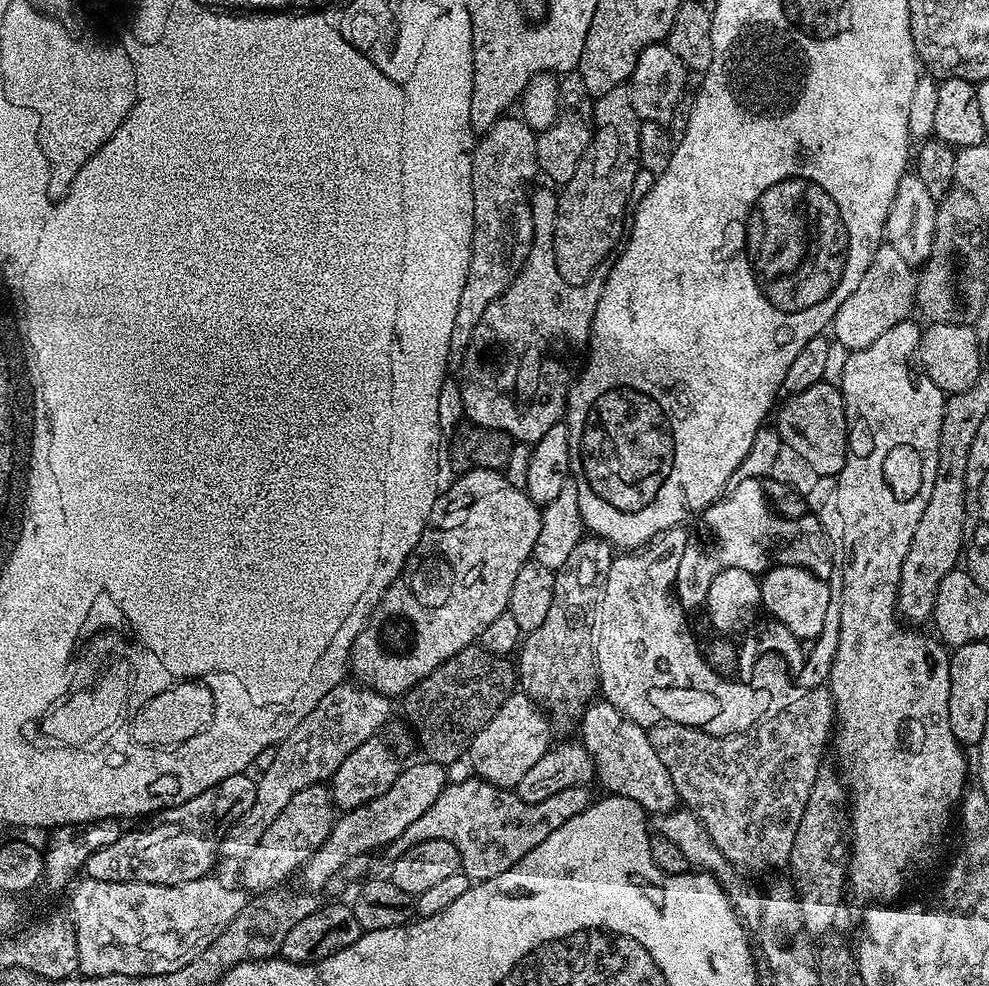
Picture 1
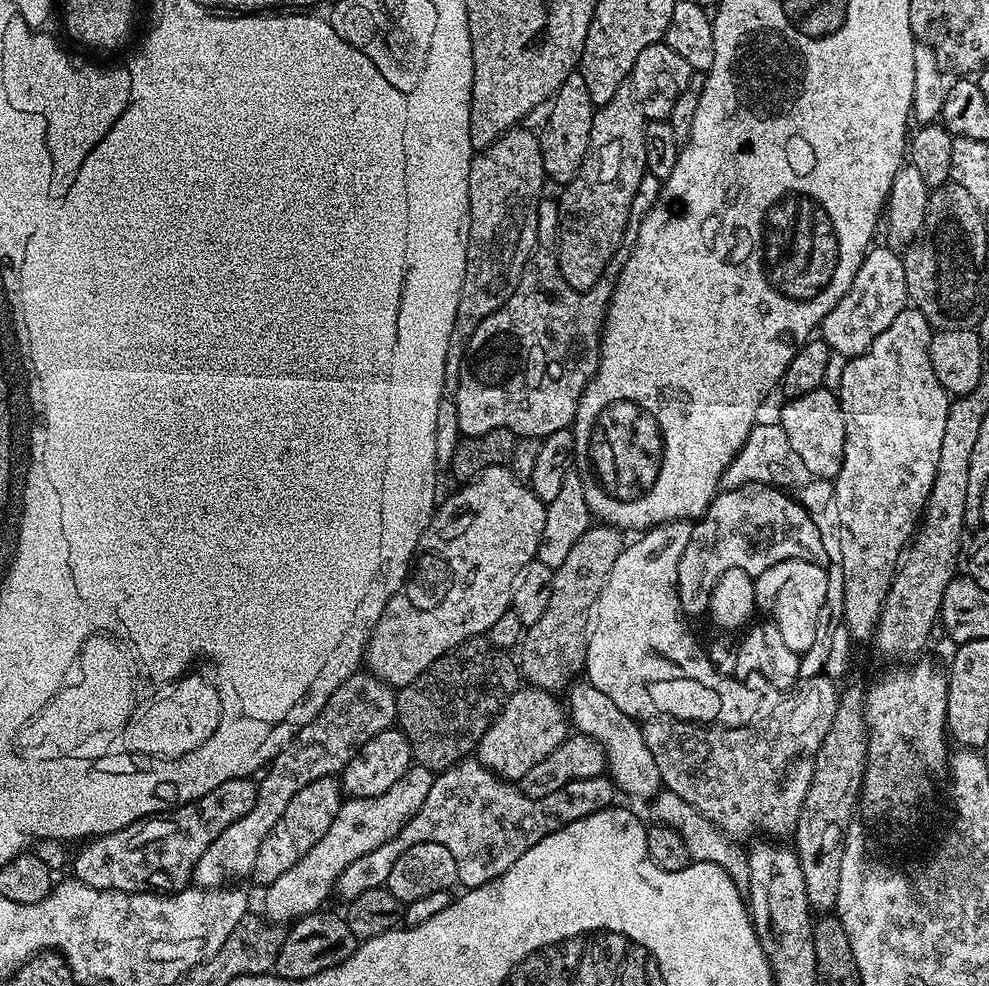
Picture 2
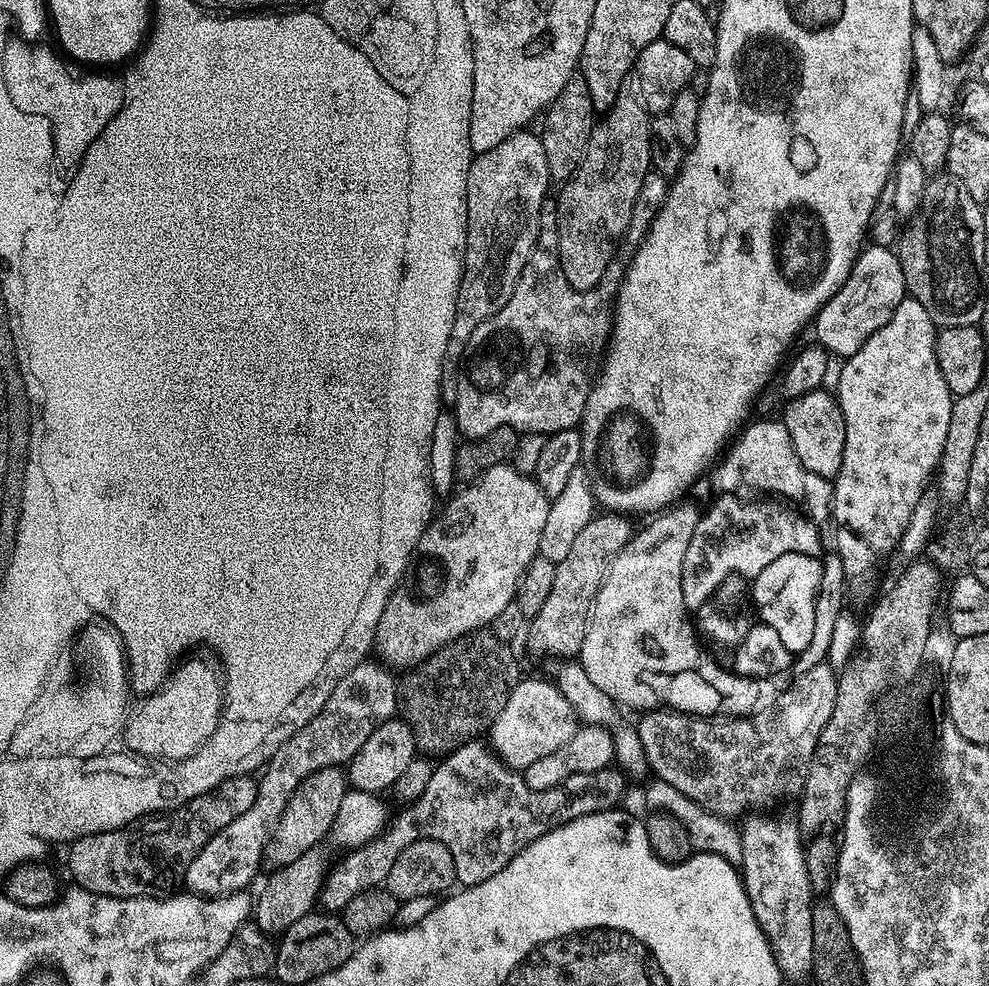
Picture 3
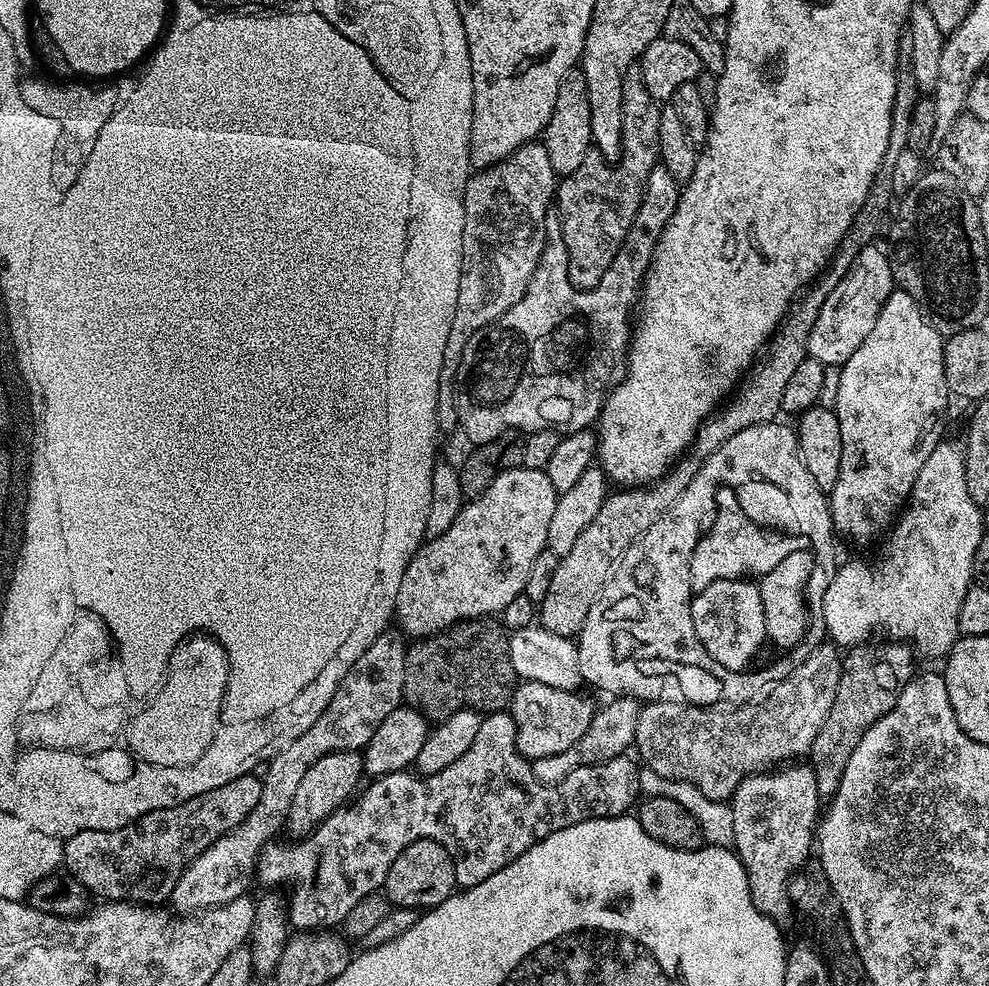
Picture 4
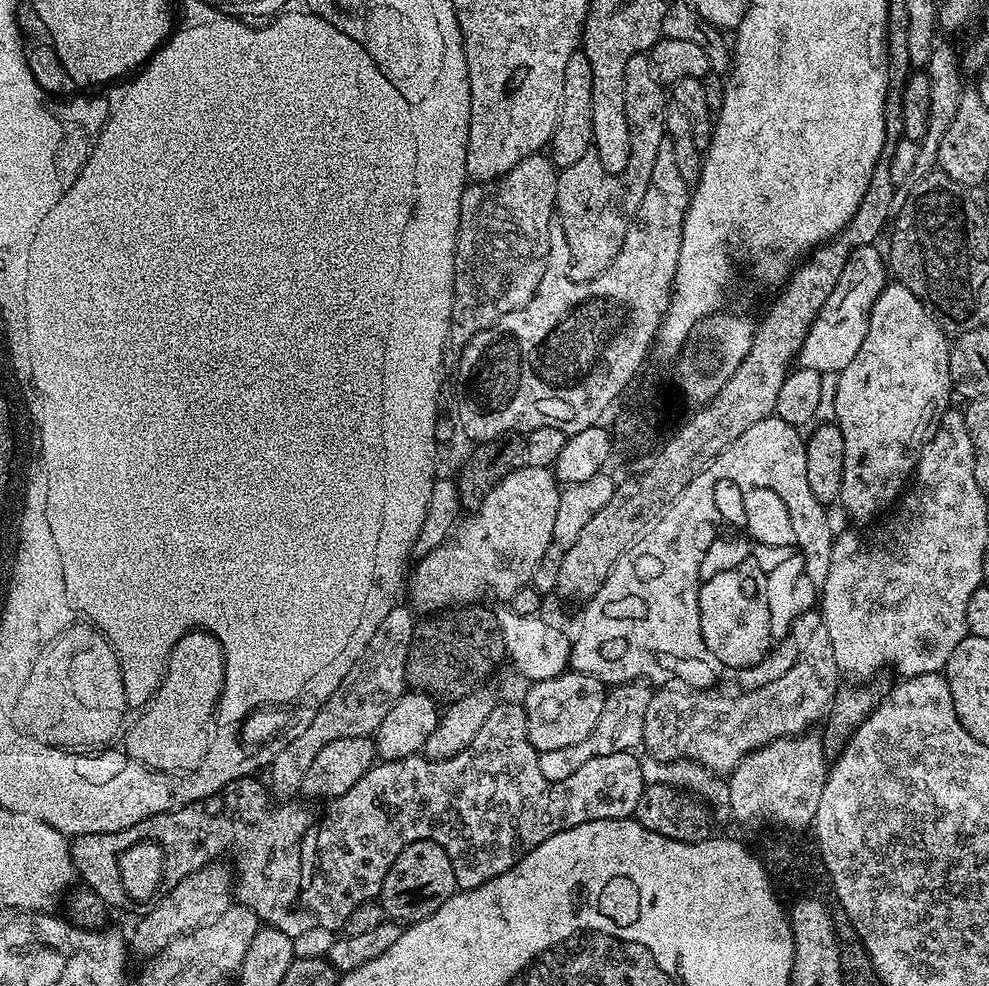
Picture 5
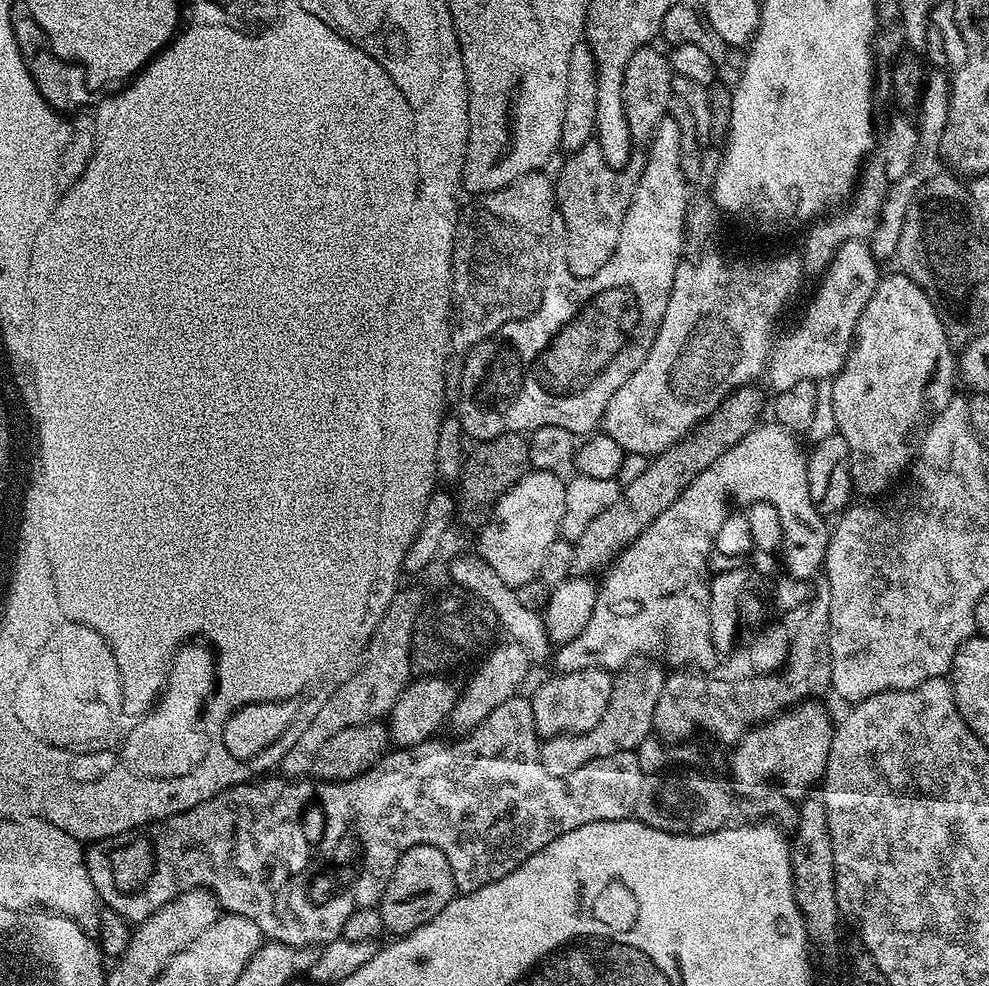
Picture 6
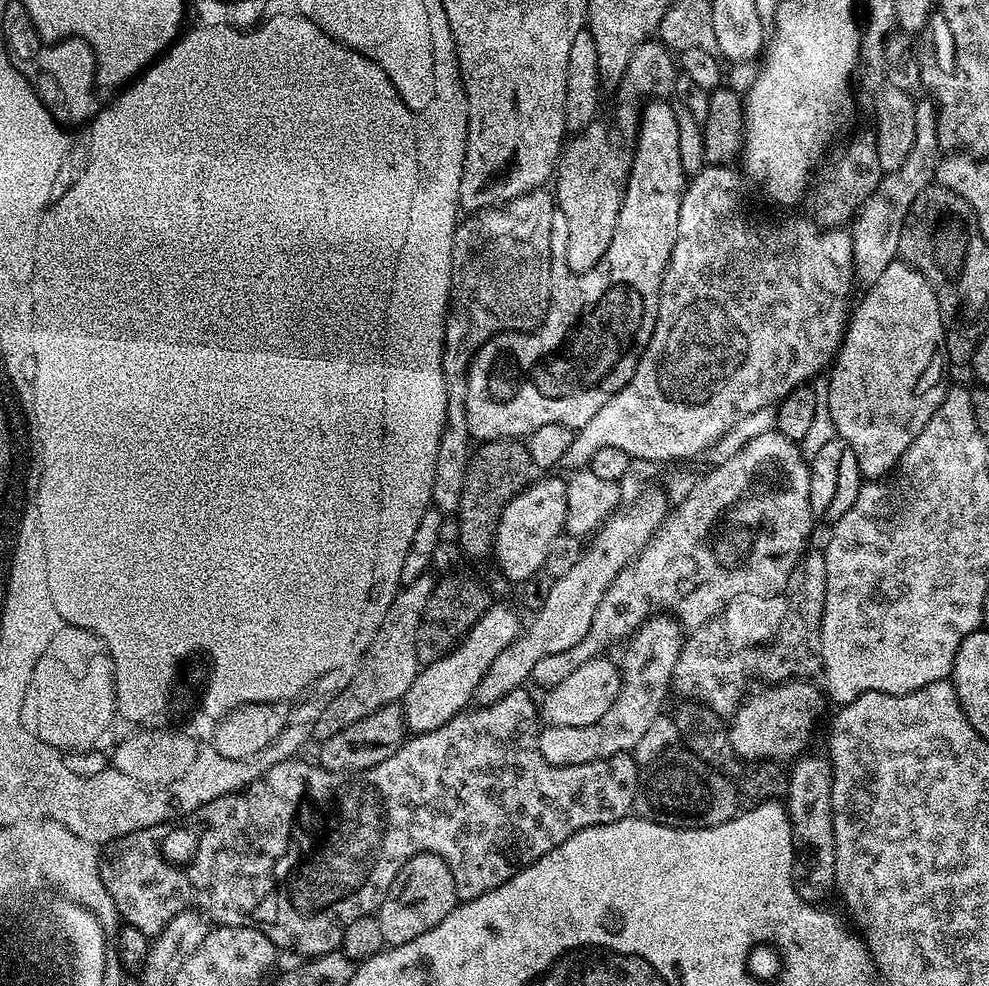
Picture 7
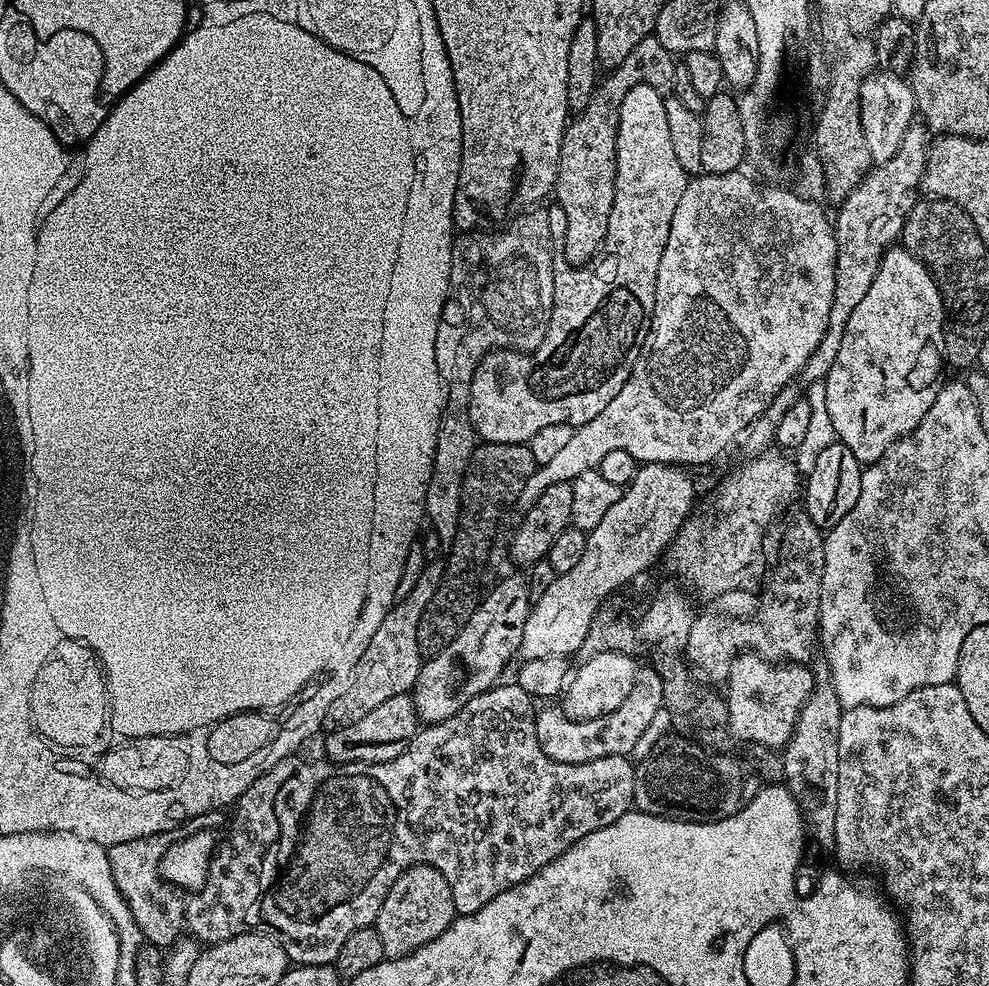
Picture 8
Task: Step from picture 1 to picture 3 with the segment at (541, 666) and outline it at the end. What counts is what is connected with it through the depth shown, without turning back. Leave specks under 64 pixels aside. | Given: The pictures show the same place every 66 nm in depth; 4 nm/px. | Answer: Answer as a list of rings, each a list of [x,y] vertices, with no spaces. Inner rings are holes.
[[[601,511],[593,516],[590,522],[586,522],[586,527],[576,535],[566,558],[562,558],[562,562],[556,564],[554,587],[550,589],[550,595],[542,605],[542,610],[538,610],[538,614],[531,617],[530,620],[530,637],[532,636],[533,642],[542,651],[558,654],[560,658],[572,658],[579,653],[582,642],[586,638],[588,616],[592,613],[592,604],[596,600],[598,590],[604,584],[614,558],[618,558],[620,551],[630,543],[634,535],[634,527],[632,528],[632,524],[628,520],[631,519],[619,512]]]

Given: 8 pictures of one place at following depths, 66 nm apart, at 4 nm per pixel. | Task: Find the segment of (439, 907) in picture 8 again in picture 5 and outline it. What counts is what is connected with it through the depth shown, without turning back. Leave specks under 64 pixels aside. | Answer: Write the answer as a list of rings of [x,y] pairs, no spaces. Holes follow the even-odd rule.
[[[419,840],[410,842],[410,846],[394,858],[394,866],[386,870],[378,903],[384,908],[387,919],[407,926],[418,923],[422,918],[430,918],[434,910],[438,910],[438,906],[442,906],[442,902],[450,899],[457,890],[454,866],[446,850],[432,840]]]

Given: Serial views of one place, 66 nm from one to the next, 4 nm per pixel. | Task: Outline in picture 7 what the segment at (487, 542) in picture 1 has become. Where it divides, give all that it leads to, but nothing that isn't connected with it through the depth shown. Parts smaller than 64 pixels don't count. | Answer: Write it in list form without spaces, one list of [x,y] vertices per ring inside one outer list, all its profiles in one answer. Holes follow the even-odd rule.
[[[556,476],[549,480],[538,480],[529,483],[523,492],[509,502],[506,510],[502,510],[502,518],[496,527],[494,557],[500,563],[505,578],[513,582],[525,580],[541,571],[546,562],[550,538],[558,538],[558,534],[564,531],[567,498],[565,481]]]

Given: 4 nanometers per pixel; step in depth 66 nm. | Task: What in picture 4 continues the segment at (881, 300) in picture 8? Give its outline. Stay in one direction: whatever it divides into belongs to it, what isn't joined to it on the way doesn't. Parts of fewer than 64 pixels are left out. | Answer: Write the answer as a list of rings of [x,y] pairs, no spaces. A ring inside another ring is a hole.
[[[894,290],[882,306],[878,314],[878,322],[874,322],[874,330],[866,334],[866,342],[862,342],[862,346],[858,346],[858,350],[854,350],[854,354],[850,354],[850,358],[841,367],[838,398],[834,411],[838,418],[838,430],[842,430],[842,470],[838,470],[838,482],[832,487],[830,493],[832,524],[841,537],[849,536],[852,540],[872,540],[879,532],[887,533],[908,502],[908,495],[912,492],[914,482],[918,478],[918,470],[922,470],[922,465],[926,463],[926,458],[930,458],[934,446],[941,444],[940,431],[944,428],[944,411],[948,408],[948,400],[950,401],[944,369],[944,342],[945,337],[941,329],[929,319],[919,302],[908,292]]]

